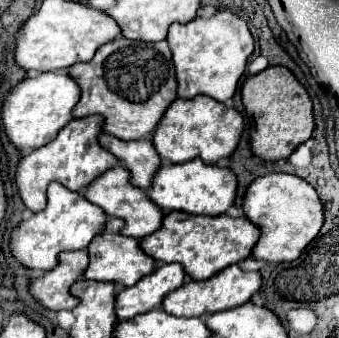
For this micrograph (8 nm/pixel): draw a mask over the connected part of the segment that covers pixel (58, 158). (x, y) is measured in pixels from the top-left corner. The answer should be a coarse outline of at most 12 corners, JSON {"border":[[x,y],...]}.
{"border":[[73,119],[19,161],[27,209],[47,205],[51,181],[85,191],[121,165],[99,145],[105,119]]}

